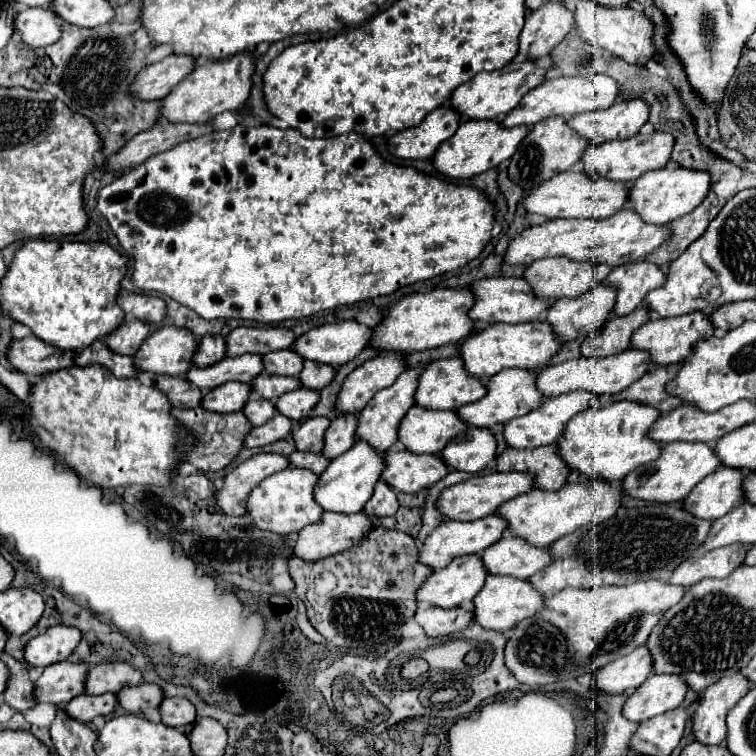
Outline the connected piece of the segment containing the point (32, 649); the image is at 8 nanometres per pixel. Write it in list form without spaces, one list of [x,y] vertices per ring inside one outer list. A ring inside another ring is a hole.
[[[52,626],[44,634],[32,638],[24,648],[24,660],[30,666],[50,666],[70,658],[80,644],[80,630],[76,626]]]

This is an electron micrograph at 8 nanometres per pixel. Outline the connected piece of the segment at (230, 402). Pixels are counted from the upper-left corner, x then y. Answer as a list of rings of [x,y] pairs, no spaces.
[[[226,382],[204,394],[202,406],[214,412],[238,412],[244,408],[252,394],[250,384],[246,382]]]

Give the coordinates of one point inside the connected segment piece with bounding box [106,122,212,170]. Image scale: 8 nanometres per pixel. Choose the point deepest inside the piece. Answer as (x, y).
(159, 138)

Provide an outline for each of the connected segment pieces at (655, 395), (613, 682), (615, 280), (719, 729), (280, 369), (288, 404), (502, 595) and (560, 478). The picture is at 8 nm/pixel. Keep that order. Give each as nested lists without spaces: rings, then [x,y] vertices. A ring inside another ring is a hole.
[[[658,366],[658,368],[650,370],[648,374],[644,374],[628,390],[620,392],[616,396],[616,400],[638,400],[638,402],[656,406],[660,412],[670,412],[684,404],[684,402],[680,402],[680,398],[672,398],[664,390],[664,386],[668,386],[668,378],[672,378],[672,374],[676,374],[676,366]]]
[[[638,646],[632,654],[620,656],[612,660],[608,666],[602,666],[594,682],[600,690],[608,694],[632,692],[636,690],[648,676],[652,674],[652,654],[648,654],[648,646]]]
[[[640,260],[628,262],[628,266],[616,266],[606,276],[606,284],[618,288],[618,298],[614,312],[618,316],[626,316],[634,312],[646,298],[648,292],[660,288],[666,282],[666,274],[654,262]]]
[[[732,674],[728,678],[722,678],[720,682],[708,686],[702,694],[702,702],[692,716],[694,736],[698,742],[704,744],[720,744],[726,738],[728,726],[726,716],[736,702],[752,688],[748,678],[742,674]]]
[[[292,348],[268,352],[264,356],[264,368],[270,374],[298,376],[300,370],[302,370],[302,366],[304,366],[304,358],[300,358],[300,354],[296,354]]]
[[[300,388],[300,390],[280,396],[280,400],[276,402],[276,410],[294,422],[302,422],[318,402],[320,402],[318,392],[308,390],[308,388]]]
[[[488,576],[482,592],[474,598],[474,622],[488,630],[500,630],[508,632],[516,622],[530,618],[532,614],[540,612],[544,608],[546,596],[542,596],[530,580],[518,580],[518,578],[508,578],[508,576]]]
[[[556,444],[540,446],[540,448],[526,448],[526,450],[512,450],[506,448],[498,456],[498,472],[534,472],[536,474],[536,488],[542,490],[558,490],[566,484],[570,468],[556,450]]]

